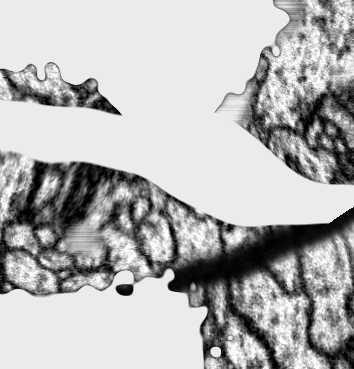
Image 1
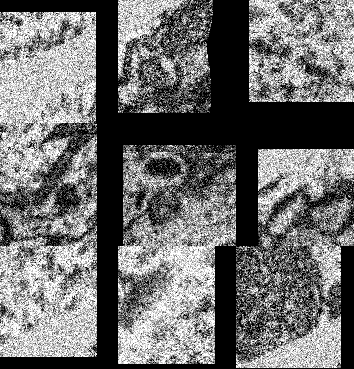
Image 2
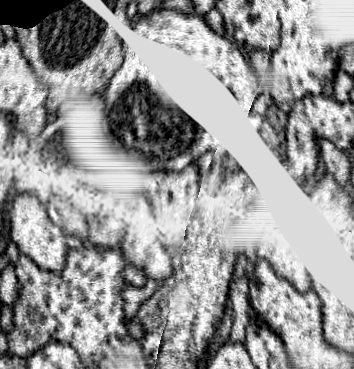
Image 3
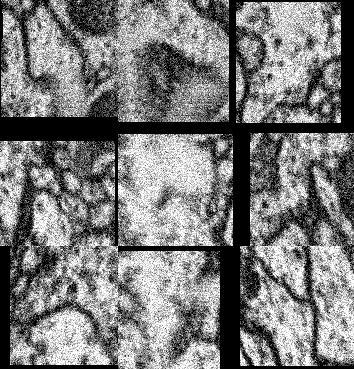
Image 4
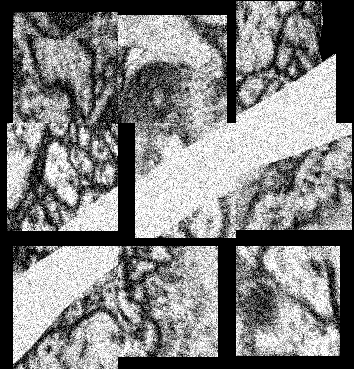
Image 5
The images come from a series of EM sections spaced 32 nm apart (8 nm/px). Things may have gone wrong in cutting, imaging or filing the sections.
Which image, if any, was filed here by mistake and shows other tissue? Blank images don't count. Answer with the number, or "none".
2

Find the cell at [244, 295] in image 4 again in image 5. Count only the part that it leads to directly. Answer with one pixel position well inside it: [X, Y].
[289, 332]

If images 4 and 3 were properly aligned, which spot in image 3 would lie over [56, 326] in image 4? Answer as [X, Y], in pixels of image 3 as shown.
[50, 358]

